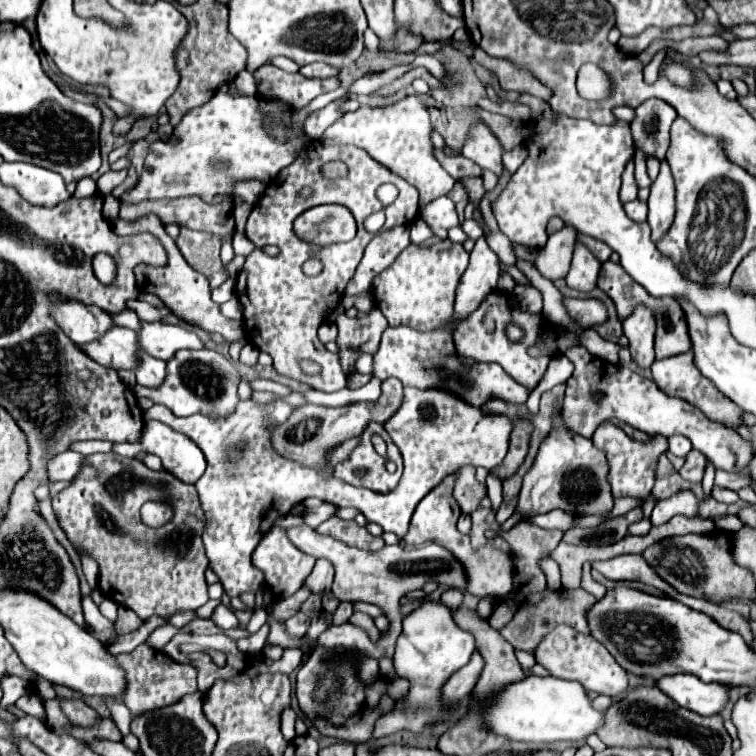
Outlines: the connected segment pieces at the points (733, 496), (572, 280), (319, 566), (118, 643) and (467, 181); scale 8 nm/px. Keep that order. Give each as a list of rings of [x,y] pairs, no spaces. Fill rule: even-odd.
[[[715,486],[715,488],[711,490],[711,496],[713,496],[715,500],[719,500],[719,502],[725,502],[725,504],[731,504],[731,502],[737,502],[737,500],[739,500],[737,492],[727,490],[727,488],[719,488],[719,486]]]
[[[577,242],[577,248],[573,252],[571,270],[569,270],[567,278],[565,278],[565,282],[573,290],[591,292],[597,286],[599,268],[601,268],[601,262],[583,244]]]
[[[319,558],[317,564],[315,564],[315,568],[313,568],[313,572],[311,572],[311,576],[307,578],[305,586],[309,586],[313,590],[313,594],[321,596],[321,594],[325,594],[325,592],[331,590],[333,574],[335,574],[333,564],[329,560],[325,560],[325,558]]]
[[[149,618],[149,620],[145,620],[139,630],[131,632],[131,634],[125,634],[125,636],[117,636],[111,644],[107,644],[107,652],[109,652],[111,656],[117,656],[117,654],[121,654],[121,652],[131,652],[135,646],[139,646],[141,642],[145,642],[147,636],[149,636],[155,628],[159,628],[159,626],[165,624],[165,622],[167,622],[167,620],[161,620],[161,618]]]
[[[463,178],[461,182],[463,182],[463,186],[465,186],[465,190],[467,190],[469,198],[471,198],[475,204],[479,204],[481,196],[485,194],[485,188],[483,188],[483,180],[481,180],[481,178]]]

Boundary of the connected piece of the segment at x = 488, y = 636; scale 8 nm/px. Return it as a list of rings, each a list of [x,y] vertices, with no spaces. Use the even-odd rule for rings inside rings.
[[[457,608],[457,610],[453,610],[451,614],[453,614],[453,620],[455,620],[455,624],[457,624],[459,628],[463,628],[463,630],[467,630],[467,632],[473,634],[477,650],[479,650],[479,652],[483,654],[483,658],[485,658],[485,668],[483,668],[481,678],[479,678],[479,682],[477,682],[477,686],[475,686],[475,690],[473,690],[473,694],[475,694],[479,700],[481,700],[481,698],[487,698],[487,696],[493,694],[493,692],[499,692],[503,686],[507,686],[507,684],[511,684],[511,682],[517,682],[517,680],[523,680],[523,678],[525,678],[525,674],[523,674],[523,670],[521,670],[521,666],[519,666],[515,654],[513,654],[513,646],[489,624],[489,620],[481,618],[481,616],[477,614],[477,610],[469,610],[469,608]]]

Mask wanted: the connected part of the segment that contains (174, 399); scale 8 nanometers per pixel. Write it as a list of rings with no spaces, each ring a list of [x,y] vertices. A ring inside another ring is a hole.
[[[179,350],[173,354],[171,360],[167,360],[167,374],[161,386],[147,388],[147,386],[135,386],[135,396],[145,396],[153,400],[155,404],[167,406],[175,416],[191,416],[191,414],[209,414],[209,416],[227,416],[231,412],[239,398],[237,398],[237,386],[239,386],[239,370],[233,362],[225,360],[221,354],[211,350]]]

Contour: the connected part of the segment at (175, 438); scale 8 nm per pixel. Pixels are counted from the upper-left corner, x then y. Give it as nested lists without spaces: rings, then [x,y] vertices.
[[[147,420],[145,422],[143,436],[137,444],[113,444],[113,452],[123,456],[123,458],[135,458],[139,452],[151,452],[151,454],[161,458],[167,472],[171,472],[179,480],[185,480],[187,484],[195,484],[207,468],[207,460],[193,440],[189,440],[187,436],[181,436],[179,432],[173,432],[167,424],[161,424],[157,420]]]

